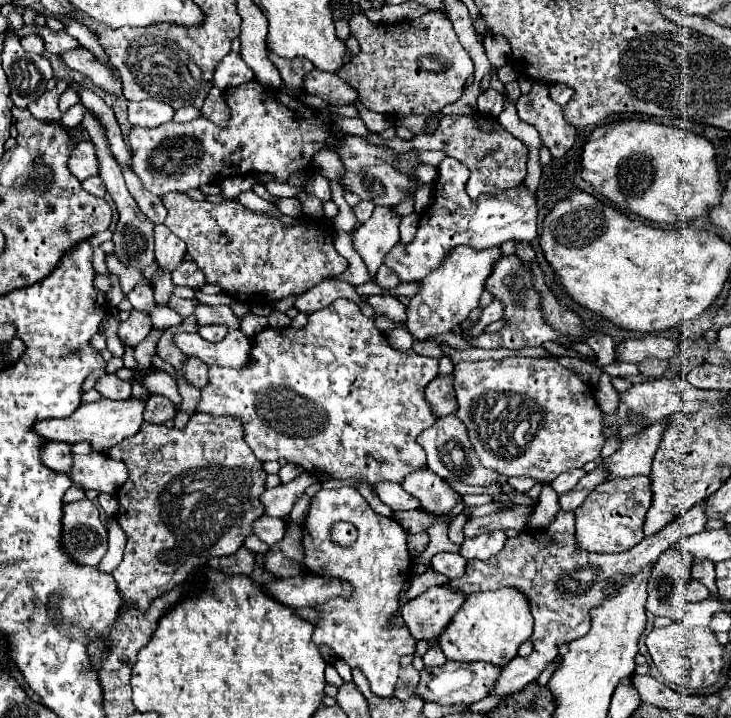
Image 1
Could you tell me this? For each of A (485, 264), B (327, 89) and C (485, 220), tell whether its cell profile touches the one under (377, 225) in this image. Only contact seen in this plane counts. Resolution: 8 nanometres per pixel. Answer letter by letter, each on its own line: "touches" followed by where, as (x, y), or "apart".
A: apart
B: apart
C: touches (388, 251)

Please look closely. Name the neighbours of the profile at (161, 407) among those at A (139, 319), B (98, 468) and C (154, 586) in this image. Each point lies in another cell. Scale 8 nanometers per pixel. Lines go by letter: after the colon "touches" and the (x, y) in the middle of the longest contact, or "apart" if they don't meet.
A: apart
B: apart
C: touches (153, 424)

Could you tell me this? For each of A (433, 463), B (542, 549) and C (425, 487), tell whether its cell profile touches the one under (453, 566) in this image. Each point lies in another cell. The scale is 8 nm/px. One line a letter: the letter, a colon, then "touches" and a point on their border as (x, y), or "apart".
A: apart
B: touches (461, 574)
C: apart

